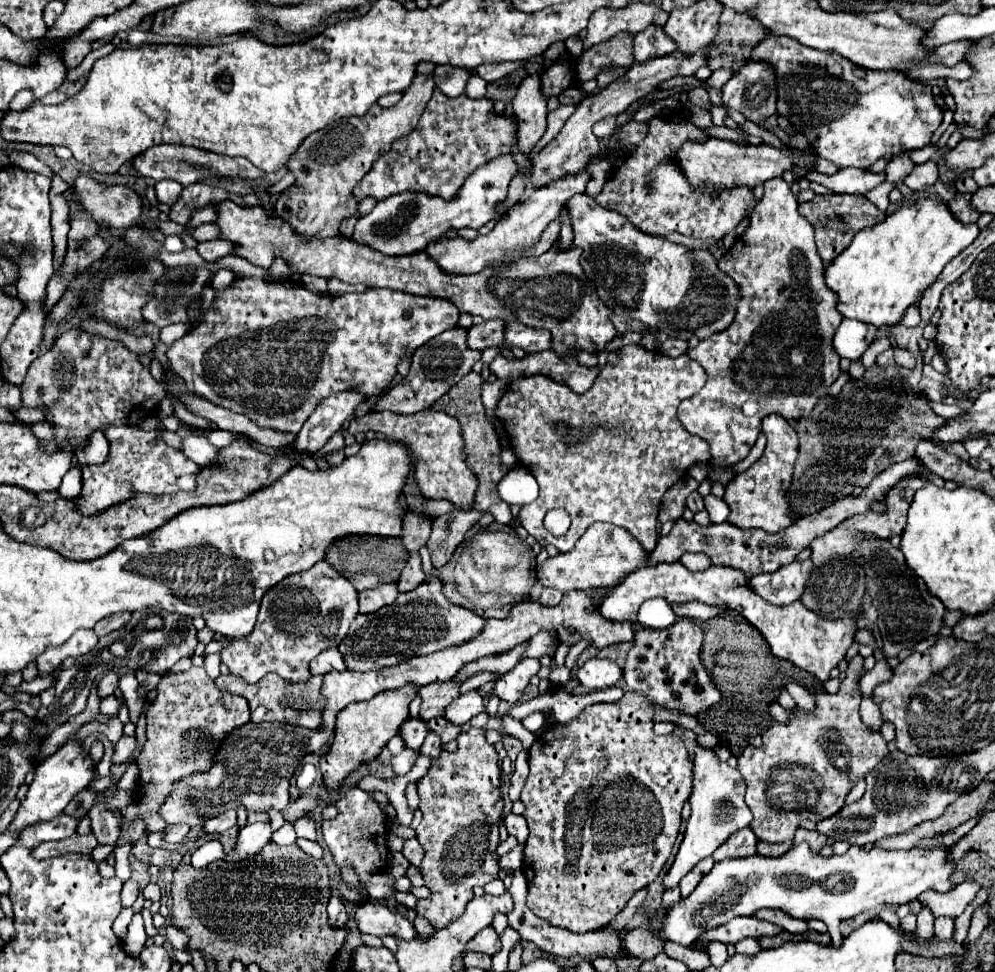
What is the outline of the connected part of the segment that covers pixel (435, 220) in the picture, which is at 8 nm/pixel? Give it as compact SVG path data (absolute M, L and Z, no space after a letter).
M511 154L497 156L487 164L479 166L463 184L455 200L439 200L437 196L423 196L417 192L403 192L399 196L389 196L387 200L377 202L371 214L357 220L351 240L367 244L373 250L379 250L387 256L407 256L423 250L431 240L441 238L443 232L455 228L481 228L491 220L497 220L505 214L503 202L507 200L507 186L517 172L517 162Z

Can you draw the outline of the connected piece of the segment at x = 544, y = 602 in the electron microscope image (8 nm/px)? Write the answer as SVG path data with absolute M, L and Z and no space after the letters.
M545 588L543 594L541 594L541 598L537 598L537 602L539 602L541 606L557 606L557 604L561 602L561 598L563 598L563 594Z

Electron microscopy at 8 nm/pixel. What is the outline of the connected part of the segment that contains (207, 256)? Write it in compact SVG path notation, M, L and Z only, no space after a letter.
M211 240L211 242L201 242L199 246L197 246L197 252L199 252L199 256L205 260L205 262L217 262L217 260L221 260L223 256L227 256L227 254L231 254L231 250L235 248L235 244L231 244L231 242L227 242L227 240Z

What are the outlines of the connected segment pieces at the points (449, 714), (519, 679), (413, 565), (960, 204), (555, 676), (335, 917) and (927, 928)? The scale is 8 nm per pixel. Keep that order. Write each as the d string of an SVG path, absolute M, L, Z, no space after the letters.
M457 696L443 712L443 718L453 726L461 726L469 722L473 716L483 712L483 698L481 696Z
M527 658L527 660L521 660L511 672L503 674L497 682L495 682L495 694L505 700L505 702L517 702L525 690L525 686L529 684L529 678L533 674L539 672L539 660L533 660L533 658Z
M413 552L411 558L409 558L409 562L407 562L407 566L401 572L401 578L397 582L397 588L399 588L399 592L411 592L419 584L423 584L425 580L427 580L427 576L421 570L421 556L417 552Z
M955 194L953 200L947 202L949 206L949 212L963 224L971 224L971 222L977 222L979 220L979 212L971 210L971 194Z
M555 666L555 668L551 670L551 674L549 674L549 680L551 680L551 684L565 686L567 680L569 680L569 676L571 676L569 668L565 668L565 666Z
M337 894L331 896L327 912L329 912L329 920L331 920L331 924L335 924L337 928L345 926L345 922L351 918L351 914L349 914L347 908L345 908L345 900L343 900L341 896L337 896Z
M923 906L923 910L917 916L917 934L915 936L919 940L925 940L927 936L933 936L933 922L935 922L935 918L933 918L931 910L927 906Z

